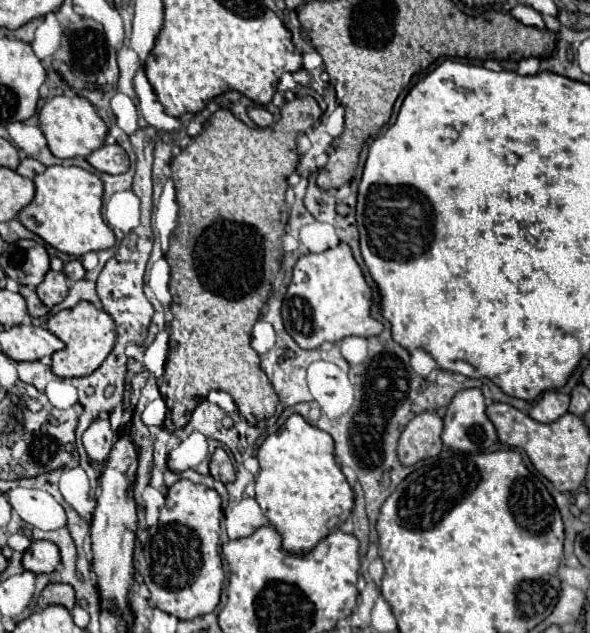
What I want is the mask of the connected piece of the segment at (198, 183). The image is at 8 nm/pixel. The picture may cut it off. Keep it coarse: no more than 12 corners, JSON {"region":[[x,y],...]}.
{"region":[[218,109],[172,159],[168,431],[250,423],[292,131]]}

